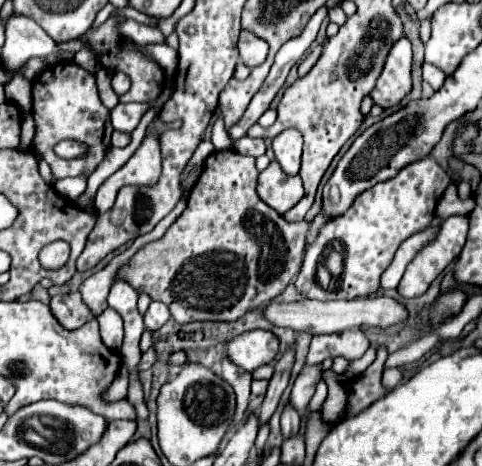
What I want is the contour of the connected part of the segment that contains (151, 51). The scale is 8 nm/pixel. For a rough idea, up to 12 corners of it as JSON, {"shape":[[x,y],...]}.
{"shape":[[168,44],[140,48],[166,76],[176,74],[178,52]]}

